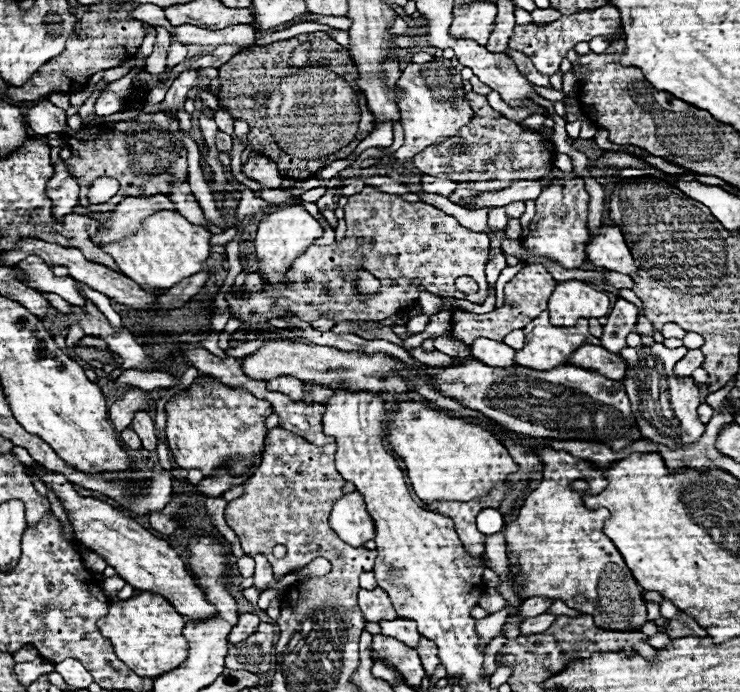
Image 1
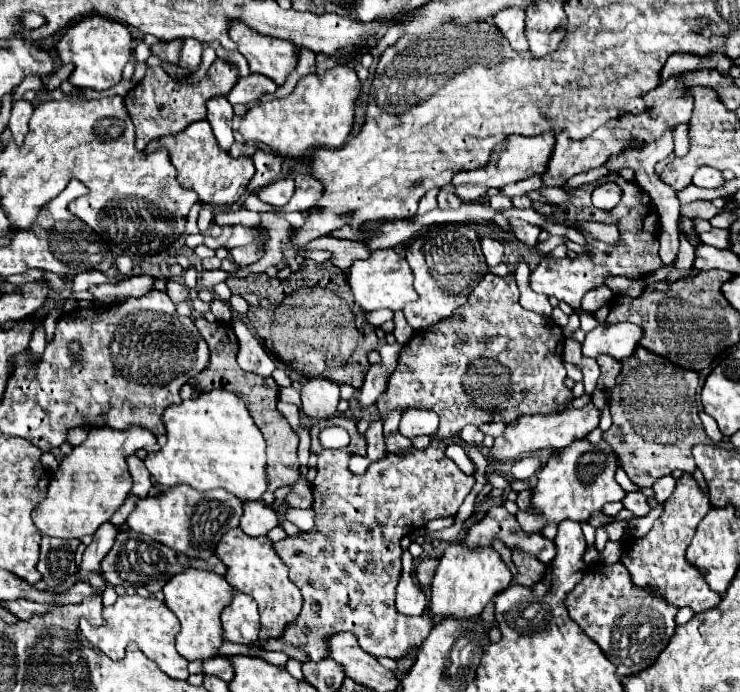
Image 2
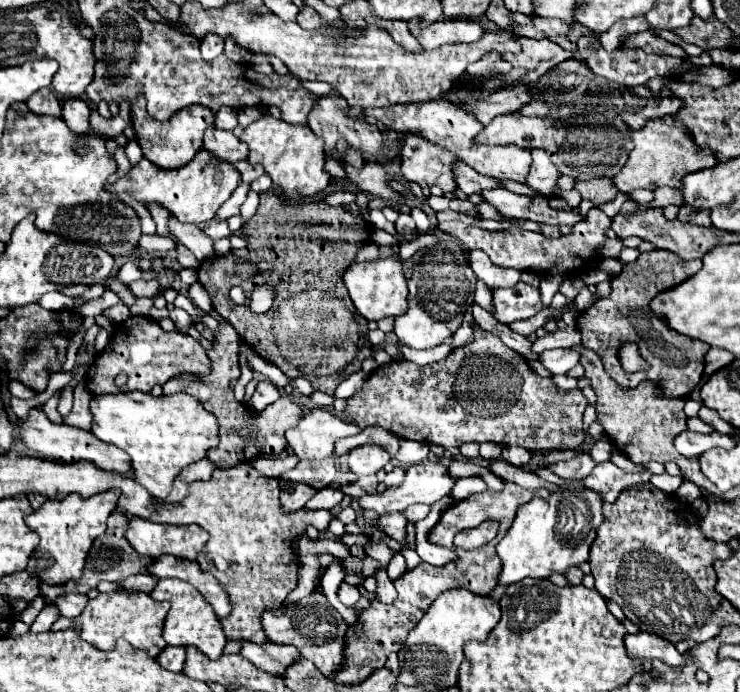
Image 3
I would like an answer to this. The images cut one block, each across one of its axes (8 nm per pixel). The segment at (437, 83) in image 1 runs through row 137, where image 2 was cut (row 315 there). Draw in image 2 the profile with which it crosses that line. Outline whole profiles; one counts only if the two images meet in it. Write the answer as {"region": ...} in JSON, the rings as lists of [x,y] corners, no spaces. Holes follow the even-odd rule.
{"region":[[[464,224],[434,226],[420,234],[406,248],[406,262],[410,264],[418,292],[418,300],[404,306],[404,316],[410,326],[428,324],[430,328],[452,316],[460,308],[458,296],[468,292],[476,280],[488,272],[488,264],[484,264],[484,254],[480,252],[480,238],[472,226]]]}

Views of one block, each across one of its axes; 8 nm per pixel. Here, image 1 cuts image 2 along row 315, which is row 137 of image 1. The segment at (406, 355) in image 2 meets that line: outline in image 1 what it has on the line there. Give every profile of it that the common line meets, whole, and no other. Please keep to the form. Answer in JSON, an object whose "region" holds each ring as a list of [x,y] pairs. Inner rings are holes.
{"region":[[[468,92],[464,98],[470,102],[476,116],[448,140],[448,164],[436,162],[444,158],[438,144],[428,146],[414,158],[414,166],[422,174],[450,178],[458,184],[458,188],[448,196],[450,202],[462,206],[466,200],[472,200],[482,192],[504,190],[516,180],[540,180],[552,170],[554,146],[550,140],[544,140],[534,130],[524,130],[516,122],[504,118],[482,94]]]}

